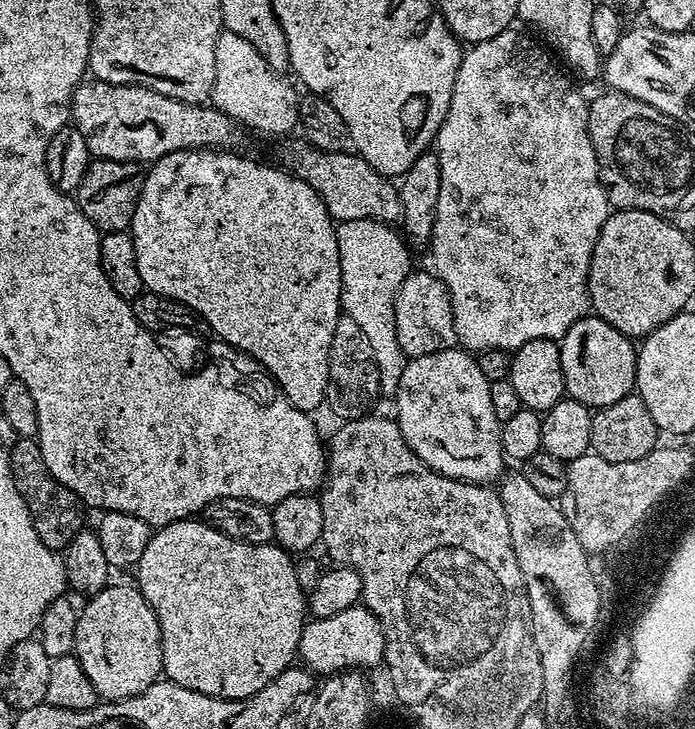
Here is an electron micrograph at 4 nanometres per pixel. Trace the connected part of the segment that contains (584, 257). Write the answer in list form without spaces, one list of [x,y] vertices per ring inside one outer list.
[[[515,27],[507,28],[502,34],[494,34],[494,38],[486,42],[471,45],[461,55],[458,74],[454,80],[454,94],[450,98],[448,117],[442,122],[434,141],[435,151],[440,158],[442,182],[438,190],[438,206],[430,241],[433,264],[431,267],[450,294],[450,302],[454,310],[454,330],[459,347],[473,354],[486,350],[502,350],[511,353],[531,340],[559,341],[566,334],[566,330],[574,326],[574,322],[589,315],[588,271],[594,246],[598,242],[598,234],[610,215],[608,199],[600,181],[594,146],[590,142],[588,133],[589,101],[584,100],[583,94],[572,85],[573,77],[557,63],[553,53],[544,52],[545,45],[539,39],[532,40],[528,44],[527,34],[516,31]]]

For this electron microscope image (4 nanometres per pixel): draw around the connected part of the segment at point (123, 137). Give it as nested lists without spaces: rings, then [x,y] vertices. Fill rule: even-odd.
[[[95,78],[85,79],[77,84],[72,96],[71,123],[86,138],[86,146],[93,157],[101,160],[117,160],[118,162],[134,162],[140,164],[155,162],[166,154],[186,150],[187,148],[227,149],[236,140],[238,124],[227,114],[213,106],[204,104],[187,104],[174,98],[166,98],[166,94],[158,94],[146,86],[137,84],[107,84]]]

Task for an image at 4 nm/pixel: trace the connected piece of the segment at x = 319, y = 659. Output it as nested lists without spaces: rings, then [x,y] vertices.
[[[363,606],[342,610],[342,614],[330,614],[330,618],[312,618],[302,630],[298,656],[303,667],[324,678],[345,670],[368,670],[371,664],[385,659],[384,628],[375,614]]]

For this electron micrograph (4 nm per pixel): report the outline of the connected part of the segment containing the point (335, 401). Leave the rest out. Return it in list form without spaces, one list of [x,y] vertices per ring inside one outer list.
[[[341,313],[334,328],[330,344],[330,366],[328,367],[325,405],[339,421],[359,420],[367,415],[374,400],[380,396],[380,375],[377,362],[366,334],[355,324],[354,318]]]

